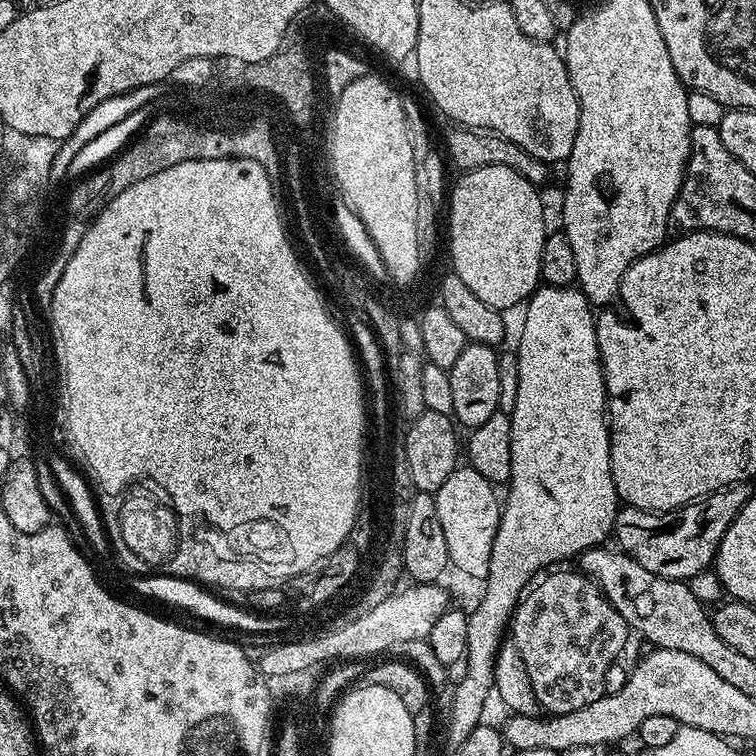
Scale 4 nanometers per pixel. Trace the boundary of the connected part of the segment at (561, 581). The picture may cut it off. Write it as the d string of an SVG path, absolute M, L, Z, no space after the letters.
M560 570L549 571L543 577L545 580L536 589L533 587L517 604L510 621L510 640L522 653L522 662L526 662L526 671L530 674L530 682L541 709L545 713L561 716L606 694L604 679L628 640L630 624L622 613L614 610L614 606L604 597L604 591L592 577L579 570L556 571Z

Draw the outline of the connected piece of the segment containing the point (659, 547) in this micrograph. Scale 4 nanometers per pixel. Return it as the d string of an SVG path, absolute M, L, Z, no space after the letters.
M741 482L693 500L673 512L641 512L638 508L621 507L616 513L614 540L627 555L655 576L687 581L688 576L698 575L707 564L709 567L715 561L720 539L731 526L732 519L740 513L740 507L748 501L748 487L747 483Z

